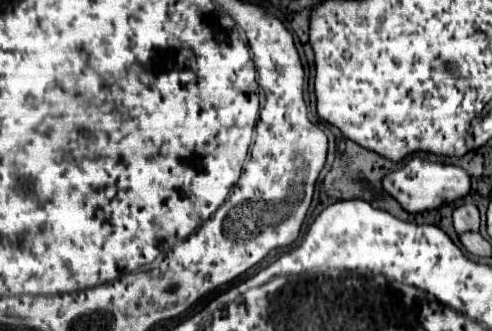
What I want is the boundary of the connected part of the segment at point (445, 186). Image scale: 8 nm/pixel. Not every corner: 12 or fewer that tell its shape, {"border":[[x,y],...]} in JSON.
{"border":[[413,157],[383,179],[405,211],[465,197],[461,167]]}

